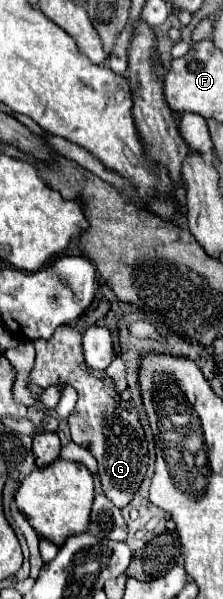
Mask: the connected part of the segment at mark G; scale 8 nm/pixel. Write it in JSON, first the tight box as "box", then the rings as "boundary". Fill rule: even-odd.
{"box":[28,325,148,509],"boundary":[[[60,325],[54,335],[46,339],[34,339],[36,363],[28,375],[28,385],[38,385],[42,389],[54,383],[70,383],[78,391],[78,411],[68,419],[72,441],[94,455],[98,461],[98,477],[104,495],[124,509],[142,485],[148,469],[148,441],[136,411],[132,405],[124,405],[122,397],[114,385],[114,379],[106,371],[88,371],[82,355],[82,333],[70,325]]]}

